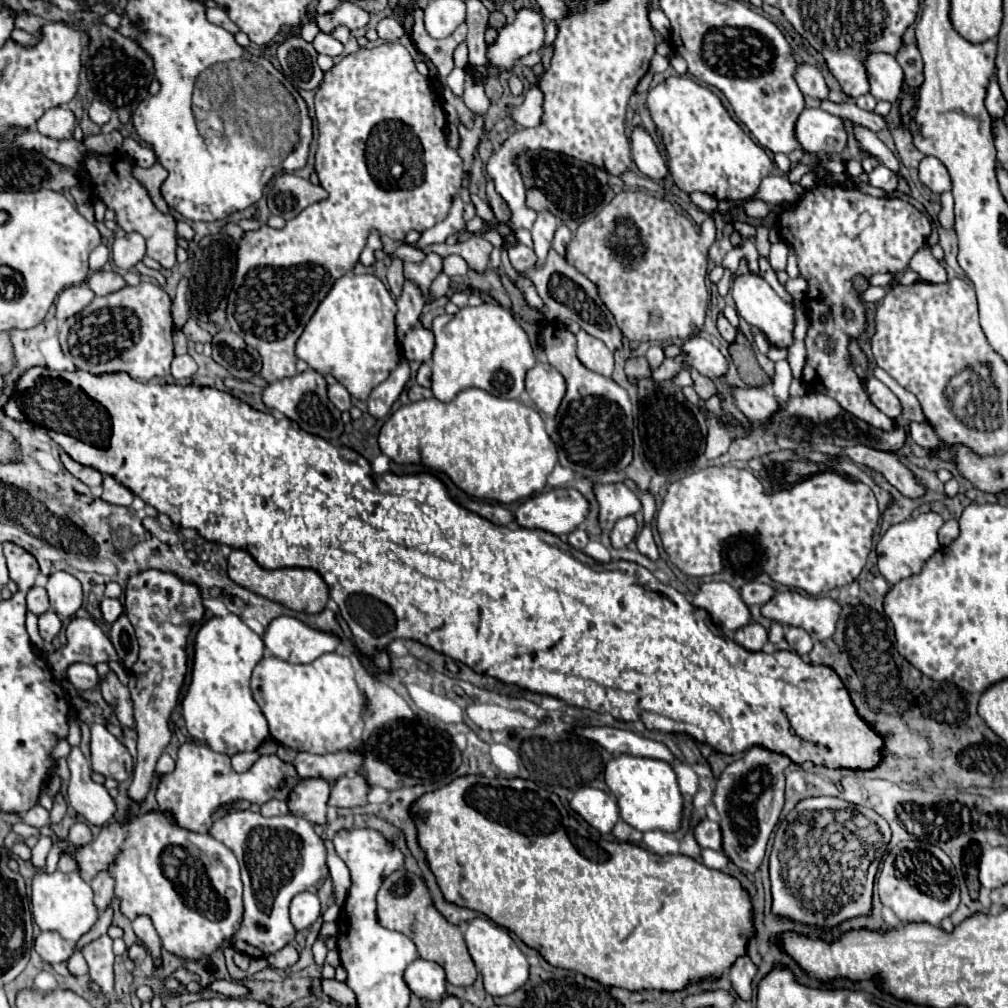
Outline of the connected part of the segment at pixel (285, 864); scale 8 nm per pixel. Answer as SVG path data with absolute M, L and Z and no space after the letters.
M230 807L214 821L210 835L230 847L242 869L244 883L244 921L232 935L236 951L248 957L268 957L294 941L296 929L288 917L288 905L302 891L316 893L328 875L326 847L314 833L310 821L292 813L280 817L262 817L250 809L236 811Z

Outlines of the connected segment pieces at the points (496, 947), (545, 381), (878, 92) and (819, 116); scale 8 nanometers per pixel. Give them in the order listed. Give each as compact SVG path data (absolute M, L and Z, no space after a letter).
M476 917L476 919L468 921L464 939L468 945L470 957L476 963L476 969L482 973L484 987L490 995L494 995L494 997L510 995L528 981L526 955L518 949L518 945L510 937L508 929L502 929L496 923L490 923L490 919L486 919L486 917Z
M538 361L526 373L526 393L536 403L536 407L546 415L556 415L558 405L566 393L566 383L560 371L550 363Z
M870 53L866 59L866 73L870 79L870 93L876 101L898 101L904 87L904 71L892 55Z
M804 109L796 123L796 139L806 153L836 157L848 143L844 121L824 109Z

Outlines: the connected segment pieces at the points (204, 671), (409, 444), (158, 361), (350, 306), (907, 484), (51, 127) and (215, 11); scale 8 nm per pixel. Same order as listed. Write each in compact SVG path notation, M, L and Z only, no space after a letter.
M232 613L212 617L198 629L192 679L180 703L186 729L196 741L206 741L212 751L232 757L242 751L256 751L258 745L268 739L268 723L250 691L252 669L262 655L262 639Z
M464 389L450 403L442 403L436 397L402 405L382 425L378 445L384 455L396 463L418 463L432 471L444 471L462 491L476 499L516 503L546 487L546 479L558 463L556 447L546 433L540 413L514 399L500 399L484 389Z
M142 281L136 287L94 297L94 301L78 315L64 321L58 331L62 351L78 359L76 367L92 375L104 373L128 373L136 381L150 381L152 377L170 375L170 363L174 359L172 349L172 315L168 293L150 281Z
M346 273L336 279L336 285L332 285L324 301L320 301L296 343L296 355L312 369L336 377L352 397L366 401L372 389L378 387L400 361L394 317L396 301L378 277Z
M854 445L854 447L844 447L842 453L852 459L854 463L862 463L866 467L872 467L880 471L902 495L906 497L920 497L924 495L924 487L914 479L912 471L896 457L896 453L886 453L886 451L876 451L864 445Z
M68 107L48 109L36 125L36 129L42 135L52 139L72 139L74 127L76 127L76 117Z
M210 7L210 9L206 9L206 15L208 15L208 21L210 21L210 23L220 25L220 27L224 27L224 29L230 31L230 33L236 33L236 31L238 31L236 23L234 23L220 7Z

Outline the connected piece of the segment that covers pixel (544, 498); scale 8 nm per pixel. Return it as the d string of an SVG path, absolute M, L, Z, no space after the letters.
M550 489L526 499L516 511L516 523L530 529L544 529L554 535L568 535L588 515L590 503L576 489Z

